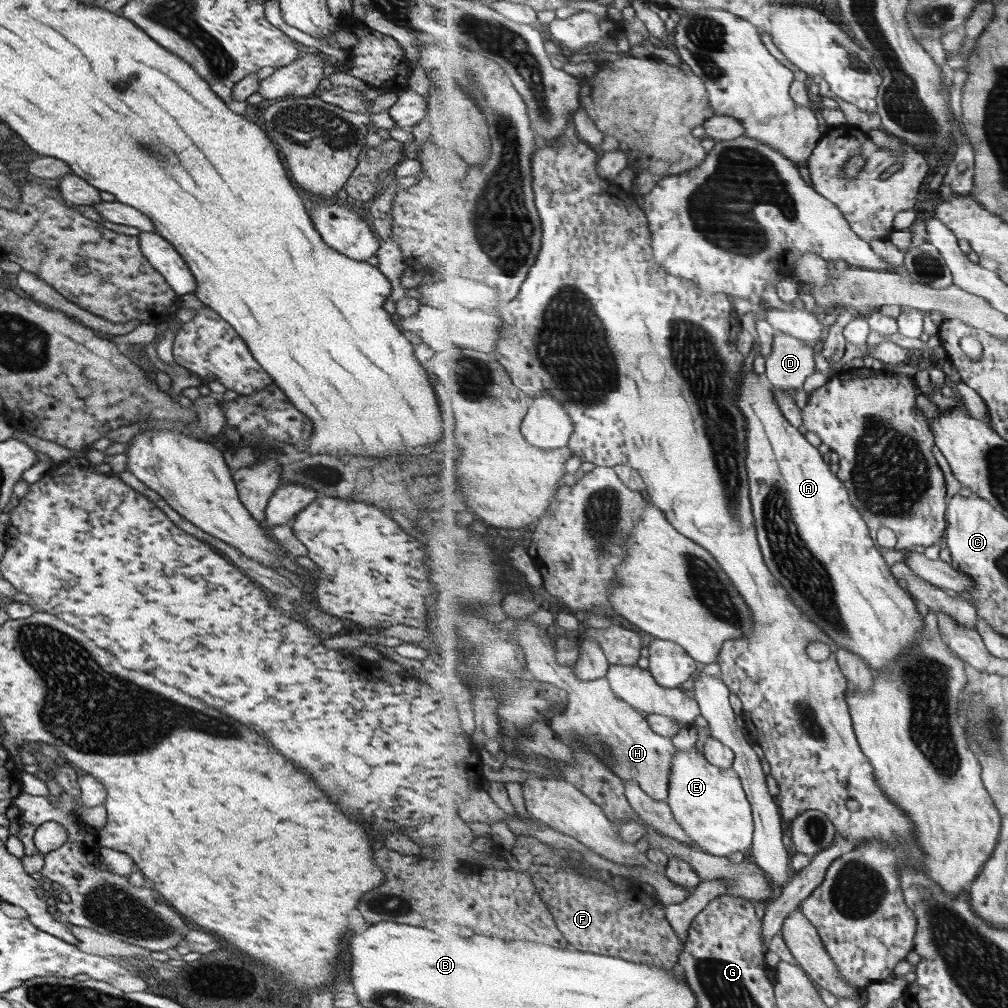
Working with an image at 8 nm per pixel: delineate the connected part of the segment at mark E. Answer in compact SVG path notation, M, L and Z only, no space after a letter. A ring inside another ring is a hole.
M696 747L688 752L678 750L672 764L670 795L666 801L673 809L675 818L701 850L715 856L731 856L735 852L747 854L747 850L752 848L755 834L754 812L742 779L734 767L719 768L711 764Z

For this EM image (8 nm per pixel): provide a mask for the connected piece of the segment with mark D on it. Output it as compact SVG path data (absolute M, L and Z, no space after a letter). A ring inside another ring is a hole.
M775 332L770 356L766 358L767 379L774 384L776 390L798 390L807 382L811 374L815 374L815 352L818 346L806 340L783 332Z

